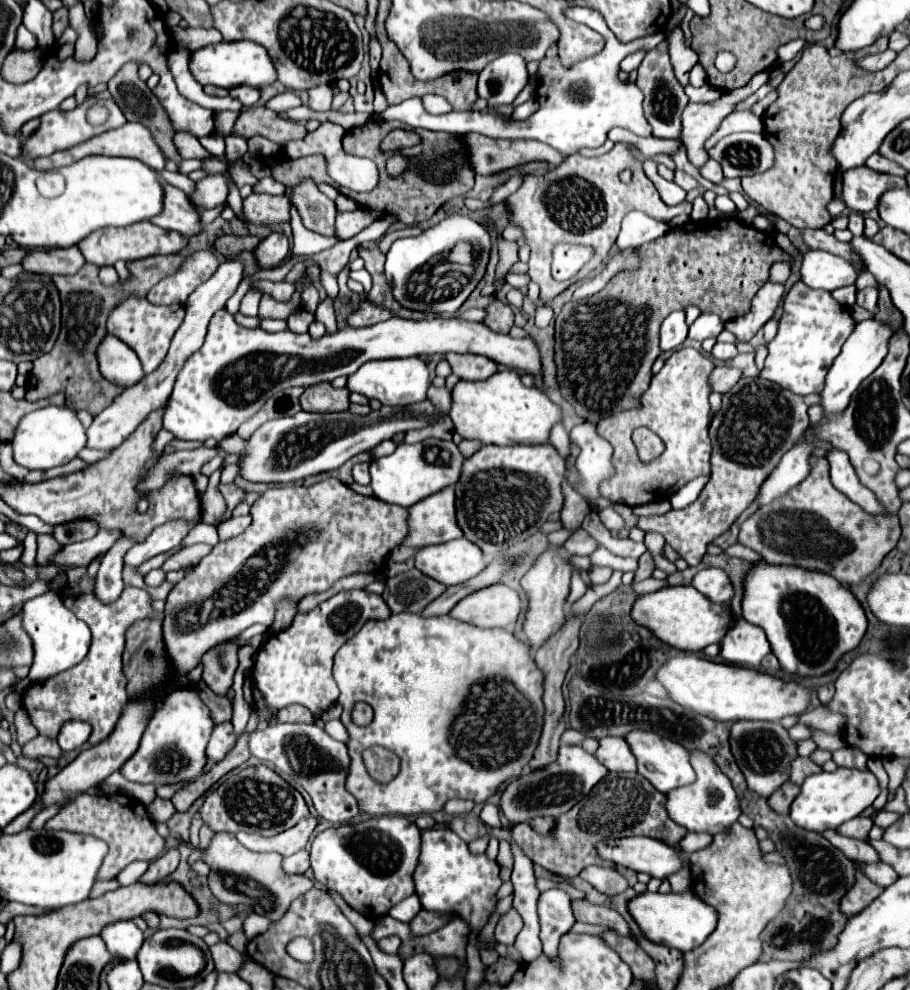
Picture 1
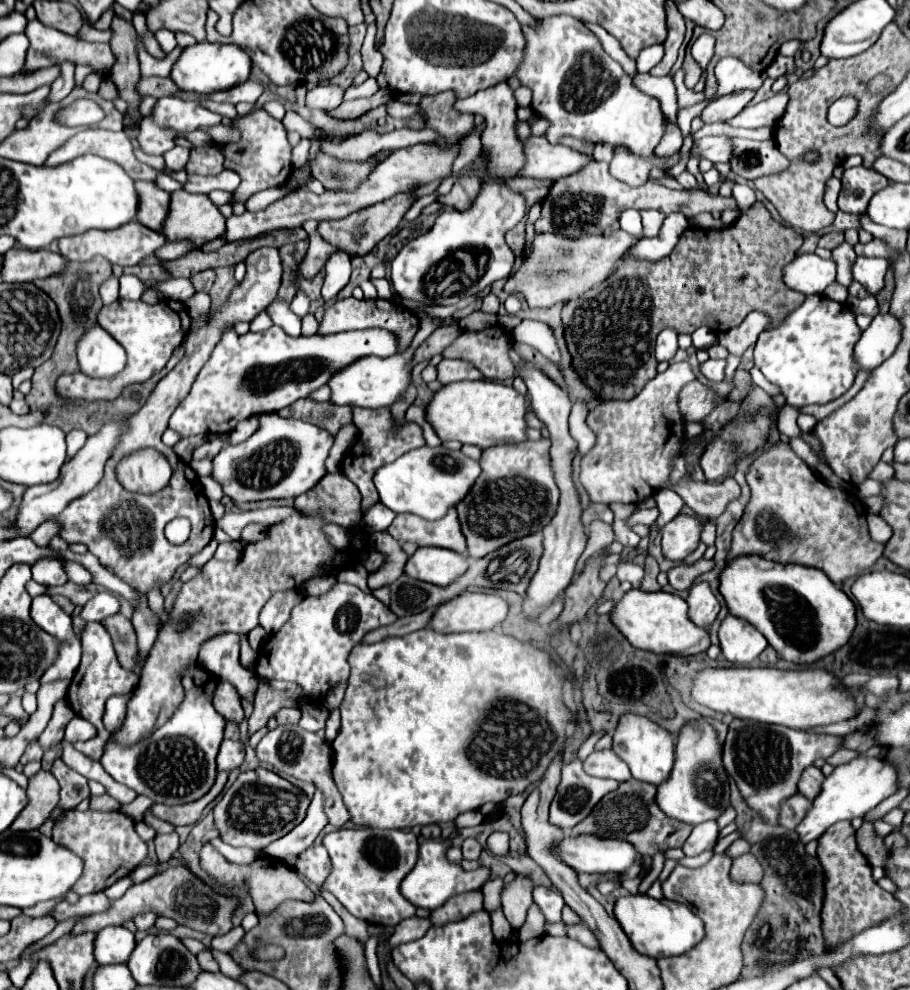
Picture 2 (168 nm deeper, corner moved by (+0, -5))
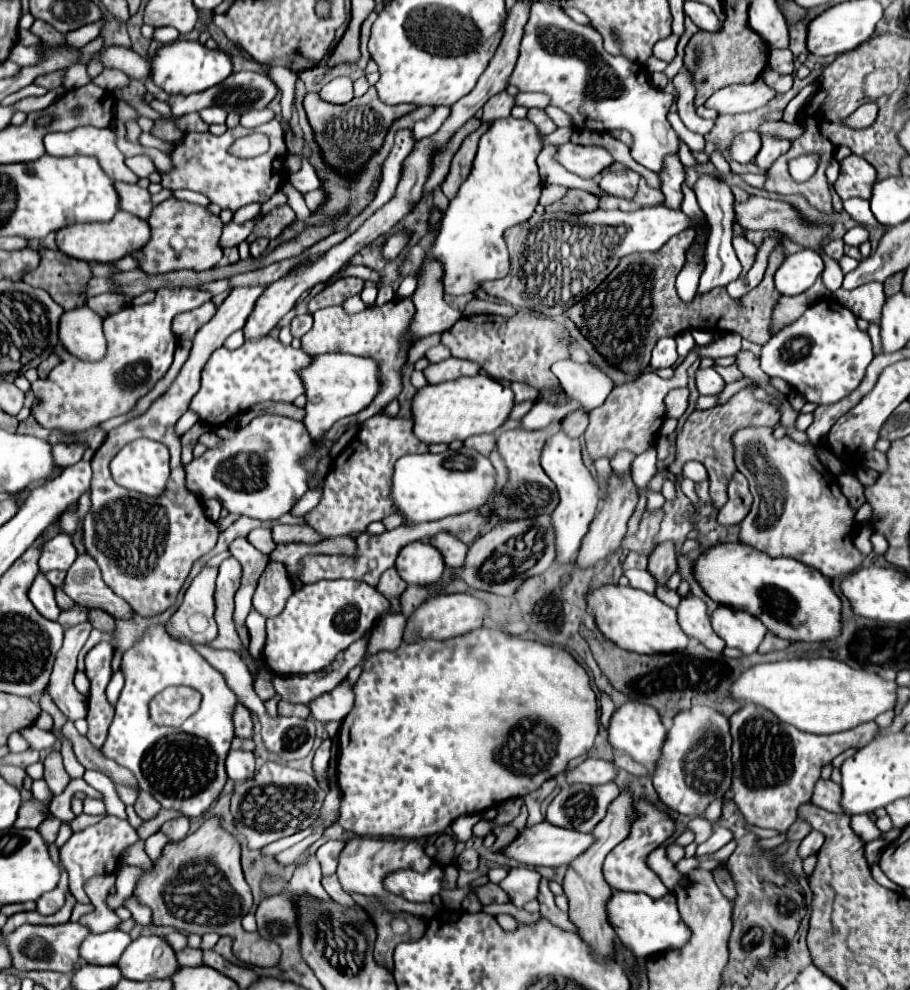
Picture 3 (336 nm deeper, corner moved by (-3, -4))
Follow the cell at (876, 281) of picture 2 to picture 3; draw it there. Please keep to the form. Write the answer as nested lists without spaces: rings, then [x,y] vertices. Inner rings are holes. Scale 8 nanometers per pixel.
[[[867,283],[863,287],[854,290],[840,288],[832,292],[832,296],[849,311],[853,311],[857,317],[877,323],[881,321],[881,307],[885,303],[883,283]]]

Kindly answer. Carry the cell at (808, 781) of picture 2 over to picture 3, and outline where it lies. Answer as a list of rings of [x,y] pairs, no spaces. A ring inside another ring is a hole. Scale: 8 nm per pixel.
[[[821,779],[815,785],[815,793],[813,793],[811,803],[825,809],[825,811],[831,811],[831,813],[839,813],[839,811],[843,813],[843,809],[841,809],[841,785]]]

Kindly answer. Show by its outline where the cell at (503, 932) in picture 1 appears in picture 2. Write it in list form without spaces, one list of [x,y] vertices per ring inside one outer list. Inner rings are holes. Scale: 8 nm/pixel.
[[[518,876],[512,884],[504,886],[502,908],[514,932],[518,932],[526,922],[526,912],[532,906],[532,888],[534,884],[524,876]]]

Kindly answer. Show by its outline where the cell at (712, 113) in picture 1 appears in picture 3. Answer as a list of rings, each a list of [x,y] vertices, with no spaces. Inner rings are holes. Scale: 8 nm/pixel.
[[[757,79],[755,83],[749,85],[731,85],[725,87],[723,91],[713,93],[705,101],[705,107],[719,111],[719,115],[747,113],[767,105],[775,95],[777,95],[775,89],[771,89],[765,81]]]

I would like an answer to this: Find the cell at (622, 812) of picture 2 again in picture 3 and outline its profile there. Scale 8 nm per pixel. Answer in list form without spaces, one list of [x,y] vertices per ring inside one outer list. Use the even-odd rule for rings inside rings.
[[[693,819],[689,823],[689,831],[695,833],[695,843],[701,845],[701,843],[705,843],[713,835],[713,825],[707,819]]]

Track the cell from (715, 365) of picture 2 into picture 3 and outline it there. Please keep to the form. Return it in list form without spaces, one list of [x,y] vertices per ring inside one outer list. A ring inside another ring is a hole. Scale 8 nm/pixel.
[[[699,369],[695,375],[695,385],[699,395],[717,395],[723,391],[725,381],[715,369]]]

